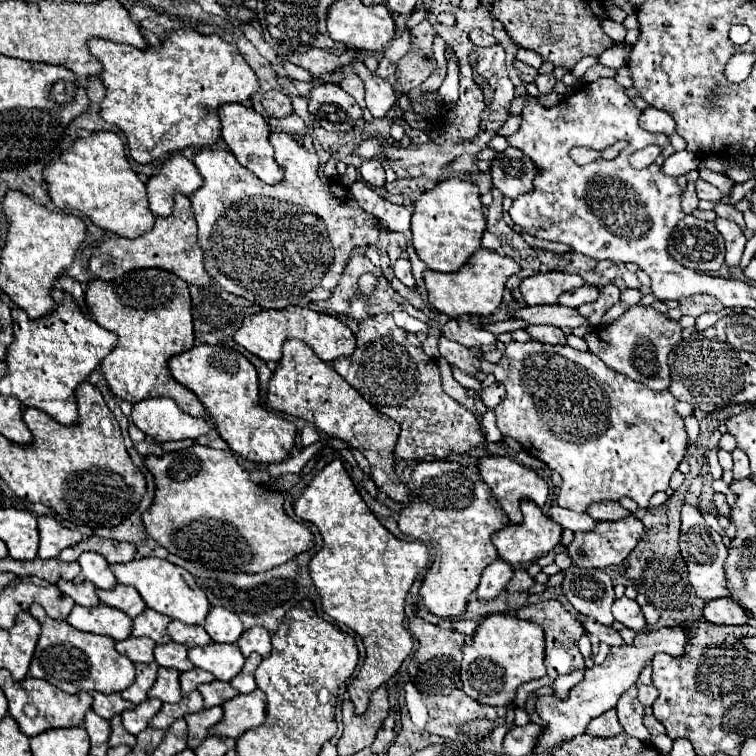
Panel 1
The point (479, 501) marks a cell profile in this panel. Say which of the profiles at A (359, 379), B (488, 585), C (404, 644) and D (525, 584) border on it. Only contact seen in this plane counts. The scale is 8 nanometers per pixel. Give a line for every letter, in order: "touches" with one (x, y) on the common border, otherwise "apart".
A: touches (439, 459)
B: touches (483, 571)
C: touches (419, 541)
D: apart

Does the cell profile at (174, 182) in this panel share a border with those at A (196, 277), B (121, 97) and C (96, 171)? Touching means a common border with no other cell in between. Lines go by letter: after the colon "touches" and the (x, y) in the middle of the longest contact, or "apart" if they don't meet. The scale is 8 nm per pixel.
A: touches (173, 204)
B: touches (168, 157)
C: touches (148, 201)

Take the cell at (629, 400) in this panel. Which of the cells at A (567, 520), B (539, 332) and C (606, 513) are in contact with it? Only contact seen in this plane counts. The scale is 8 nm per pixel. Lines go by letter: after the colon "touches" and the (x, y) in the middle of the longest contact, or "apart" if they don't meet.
A: touches (571, 509)
B: touches (548, 343)
C: touches (600, 501)

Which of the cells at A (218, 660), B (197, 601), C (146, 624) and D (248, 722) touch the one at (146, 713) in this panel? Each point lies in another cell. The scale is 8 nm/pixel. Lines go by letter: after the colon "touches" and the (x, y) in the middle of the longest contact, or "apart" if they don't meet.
A: apart
B: apart
C: apart
D: apart

